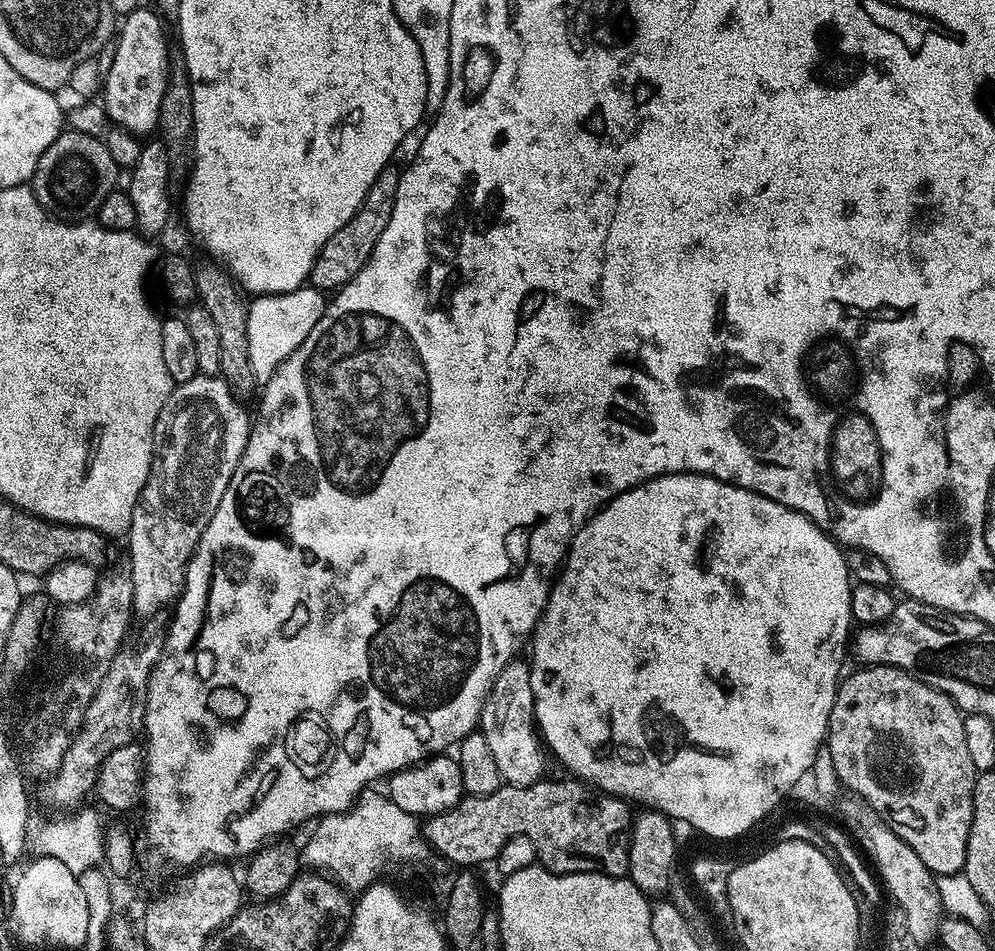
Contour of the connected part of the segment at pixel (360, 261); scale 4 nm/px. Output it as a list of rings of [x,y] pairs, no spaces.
[[[392,162],[381,168],[379,174],[374,177],[362,206],[357,208],[354,215],[348,217],[347,222],[340,225],[338,234],[330,234],[326,246],[322,246],[312,267],[311,287],[339,290],[356,277],[362,266],[366,266],[374,246],[378,246],[378,238],[382,238],[382,230],[386,230],[386,222],[390,222],[390,214],[394,210],[394,198],[398,194],[400,174],[401,169],[395,168],[395,163]]]

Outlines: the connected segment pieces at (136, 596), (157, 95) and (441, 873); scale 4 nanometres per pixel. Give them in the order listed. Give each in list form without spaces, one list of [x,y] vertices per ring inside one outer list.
[[[197,374],[194,378],[190,378],[190,382],[177,384],[173,387],[170,398],[166,398],[166,406],[162,406],[162,414],[158,414],[158,418],[154,422],[152,469],[146,478],[146,486],[142,486],[142,494],[134,506],[132,521],[126,533],[126,539],[128,539],[129,564],[127,567],[130,569],[132,578],[132,599],[137,605],[168,603],[168,605],[171,605],[173,601],[179,597],[180,591],[184,588],[184,572],[188,569],[190,558],[196,553],[196,547],[202,538],[202,530],[206,530],[210,518],[214,518],[214,510],[218,510],[218,502],[222,502],[222,494],[226,494],[226,486],[230,486],[230,478],[234,474],[234,470],[242,458],[244,447],[248,441],[248,433],[250,431],[250,416],[248,420],[247,410],[240,405],[239,398],[232,392],[235,392],[233,385],[229,384],[223,376],[202,376]]]
[[[141,6],[123,17],[116,40],[114,66],[110,66],[105,75],[102,89],[102,103],[109,121],[137,134],[145,134],[151,128],[153,131],[159,125],[162,94],[166,94],[168,85],[170,45],[164,41],[161,17],[153,12],[147,6]]]
[[[376,790],[361,792],[348,811],[332,812],[315,821],[316,829],[309,834],[304,848],[299,849],[303,867],[336,881],[349,894],[365,892],[371,884],[387,877],[384,876],[387,872],[401,868],[404,872],[417,872],[422,879],[428,880],[437,901],[450,898],[457,865],[433,853],[423,836],[421,821],[416,821],[419,819],[413,813],[394,806],[394,802],[383,791],[372,791]]]

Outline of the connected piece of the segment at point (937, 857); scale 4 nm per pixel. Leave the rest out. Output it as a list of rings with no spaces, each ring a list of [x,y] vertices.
[[[874,664],[871,666],[860,666],[857,672],[852,672],[841,679],[834,698],[834,706],[830,710],[830,722],[828,723],[828,734],[826,747],[830,750],[830,758],[834,758],[834,770],[838,774],[841,785],[847,787],[849,793],[855,794],[868,807],[875,810],[882,820],[922,858],[922,862],[936,876],[955,876],[963,873],[966,862],[966,842],[970,838],[970,826],[972,825],[972,811],[974,810],[974,782],[978,775],[974,762],[970,762],[970,749],[966,746],[966,730],[964,729],[964,716],[956,703],[940,692],[937,688],[931,688],[924,684],[911,672],[904,672],[892,664]]]

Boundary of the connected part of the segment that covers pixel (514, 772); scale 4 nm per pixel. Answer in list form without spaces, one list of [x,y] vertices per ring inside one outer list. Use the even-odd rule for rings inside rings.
[[[523,659],[511,660],[498,674],[494,686],[484,703],[480,715],[478,731],[486,738],[490,751],[494,754],[494,763],[498,765],[500,779],[509,788],[529,788],[538,781],[545,779],[544,756],[542,737],[536,727],[536,711],[534,710],[534,690],[530,686],[530,667]]]

